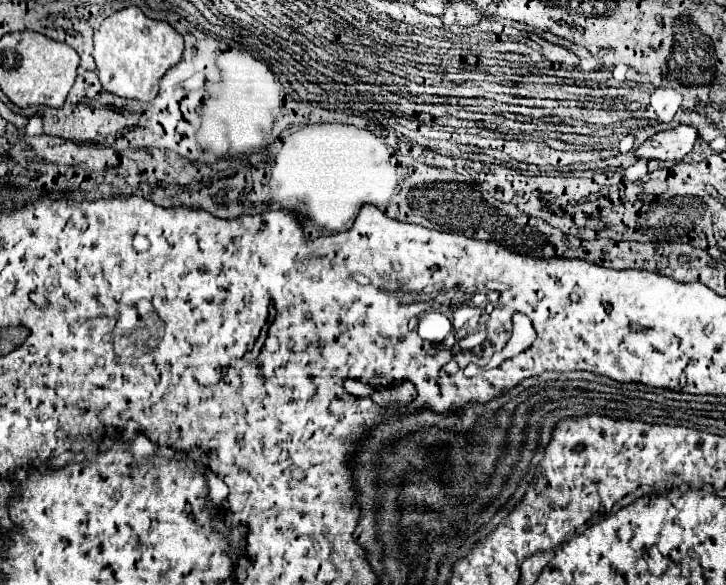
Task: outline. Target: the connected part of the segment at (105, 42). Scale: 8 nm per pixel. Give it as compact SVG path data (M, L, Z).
M128 6L110 14L98 32L94 34L94 62L100 84L106 92L132 98L154 100L158 94L158 82L168 68L176 66L184 52L182 36L166 22L150 20L136 6Z

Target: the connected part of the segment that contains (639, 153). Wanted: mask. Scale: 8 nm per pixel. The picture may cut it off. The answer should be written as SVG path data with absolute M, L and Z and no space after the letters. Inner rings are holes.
M680 124L674 130L666 130L666 132L658 132L658 134L650 136L644 144L640 144L634 150L634 154L636 154L636 158L644 158L644 160L678 162L692 150L696 138L698 138L696 128Z

